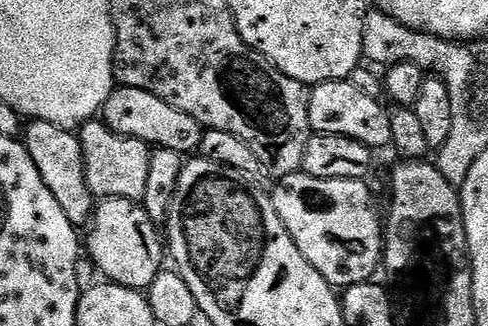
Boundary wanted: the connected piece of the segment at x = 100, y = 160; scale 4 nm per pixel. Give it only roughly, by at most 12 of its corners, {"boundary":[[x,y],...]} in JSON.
{"boundary":[[80,125],[94,197],[140,202],[150,145]]}

